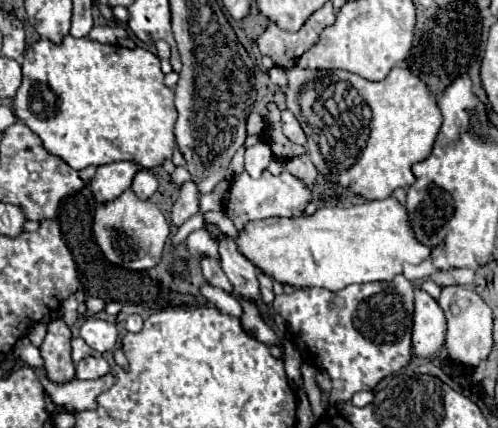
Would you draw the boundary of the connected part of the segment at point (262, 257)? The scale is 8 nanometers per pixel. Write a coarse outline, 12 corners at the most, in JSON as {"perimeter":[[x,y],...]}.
{"perimeter":[[386,197],[248,223],[238,251],[292,287],[392,281],[432,249]]}

